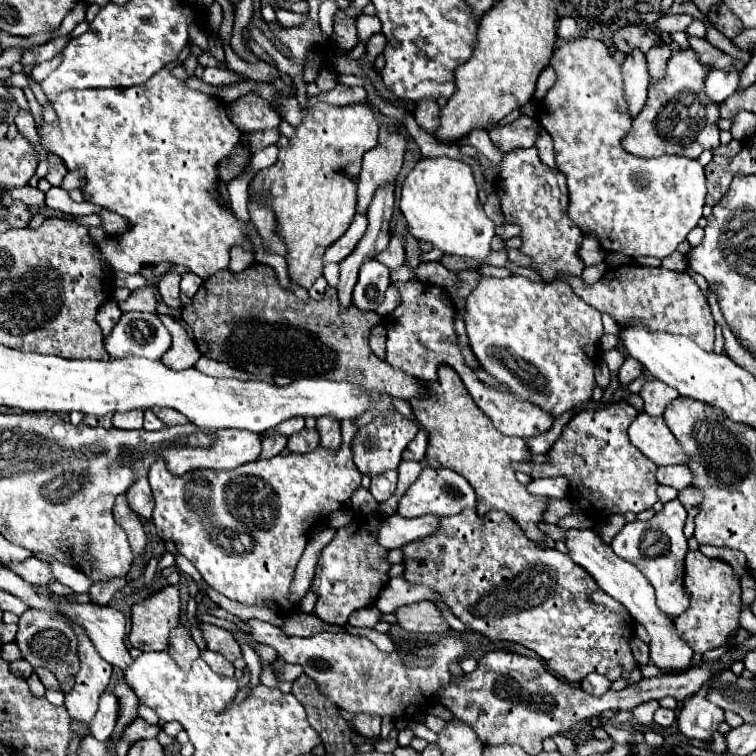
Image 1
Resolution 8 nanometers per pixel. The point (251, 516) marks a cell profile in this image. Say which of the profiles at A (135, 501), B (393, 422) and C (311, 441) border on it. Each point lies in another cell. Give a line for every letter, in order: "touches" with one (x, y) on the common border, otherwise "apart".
A: touches (152, 496)
B: touches (352, 454)
C: touches (305, 453)

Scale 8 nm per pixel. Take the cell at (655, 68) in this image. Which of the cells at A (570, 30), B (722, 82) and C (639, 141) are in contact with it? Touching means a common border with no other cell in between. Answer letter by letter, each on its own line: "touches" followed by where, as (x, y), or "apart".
A: apart
B: apart
C: touches (665, 68)

